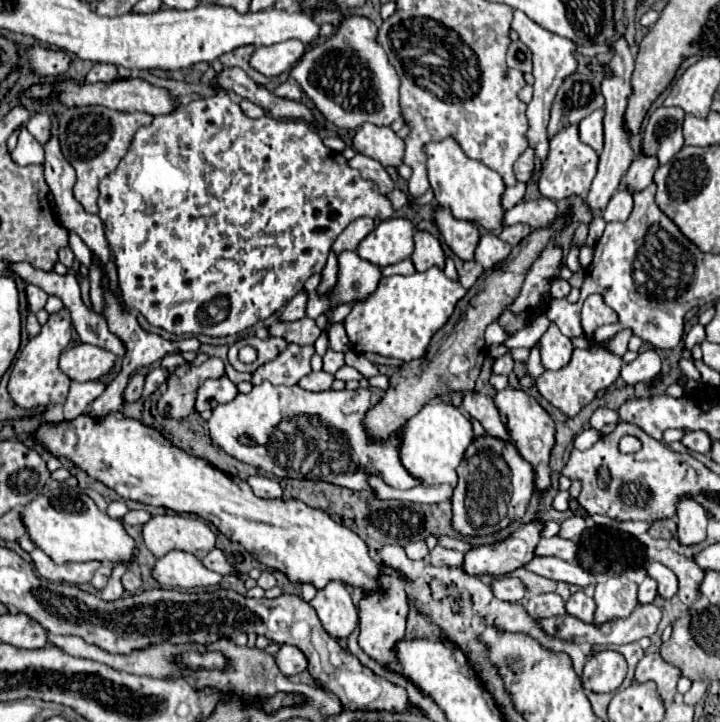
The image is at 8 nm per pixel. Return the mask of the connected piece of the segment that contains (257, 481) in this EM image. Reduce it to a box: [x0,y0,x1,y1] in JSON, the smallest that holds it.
[246,476,282,498]

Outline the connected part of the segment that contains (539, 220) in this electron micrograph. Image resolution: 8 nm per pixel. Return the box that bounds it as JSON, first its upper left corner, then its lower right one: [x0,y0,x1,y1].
[504,198,560,230]

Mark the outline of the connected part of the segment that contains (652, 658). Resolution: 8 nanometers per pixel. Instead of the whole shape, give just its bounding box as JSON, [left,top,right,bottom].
[634,652,680,704]

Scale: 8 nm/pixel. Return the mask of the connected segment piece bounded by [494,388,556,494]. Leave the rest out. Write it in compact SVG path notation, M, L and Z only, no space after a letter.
M506 388L496 392L494 396L496 408L502 414L502 422L508 428L508 434L512 438L512 442L516 444L520 456L532 464L534 468L534 484L536 490L540 490L540 494L544 494L544 490L550 488L552 482L552 470L550 470L550 452L554 448L554 420L548 416L548 412L526 392L522 390L514 390L514 388Z

